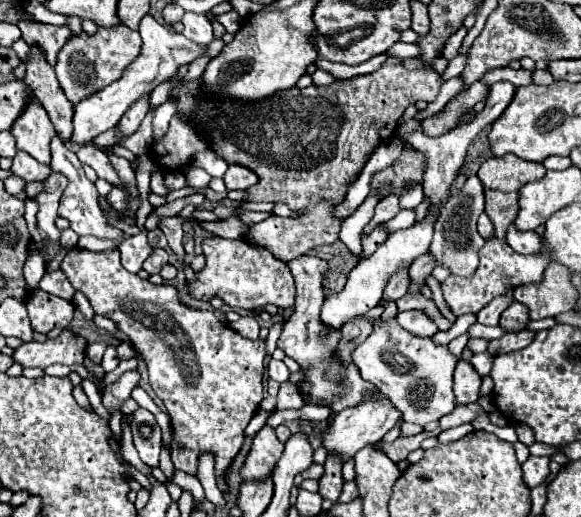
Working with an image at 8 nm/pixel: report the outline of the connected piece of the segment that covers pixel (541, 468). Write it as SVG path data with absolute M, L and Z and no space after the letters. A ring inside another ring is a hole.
M530 456L524 462L522 472L524 472L524 482L528 488L540 486L550 476L548 464L550 464L550 458L540 458L540 456Z

